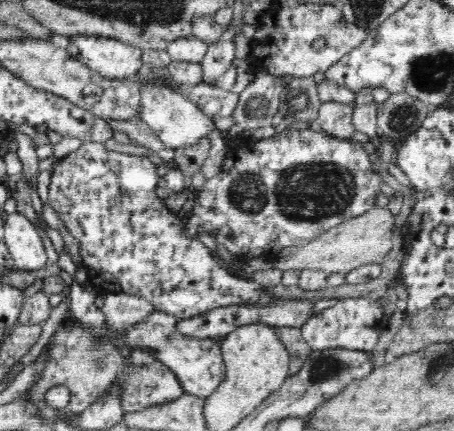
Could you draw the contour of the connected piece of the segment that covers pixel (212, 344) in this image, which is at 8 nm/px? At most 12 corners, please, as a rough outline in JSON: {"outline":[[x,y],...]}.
{"outline":[[156,310],[118,340],[151,350],[185,394],[225,381],[219,340],[183,336]]}

